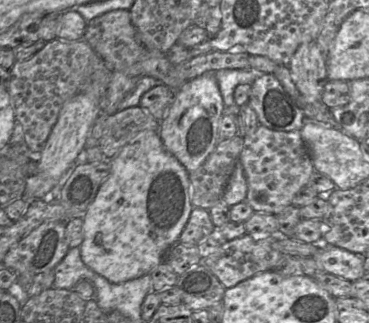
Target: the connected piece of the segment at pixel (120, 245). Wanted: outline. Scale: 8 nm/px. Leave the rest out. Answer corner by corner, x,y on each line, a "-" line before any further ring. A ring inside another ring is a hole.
157,131
140,132
111,160
111,170
94,201
83,214
83,242
79,246
84,264
111,283
123,283
150,274
166,252
177,242
185,228
193,205
190,199
189,173
169,153

